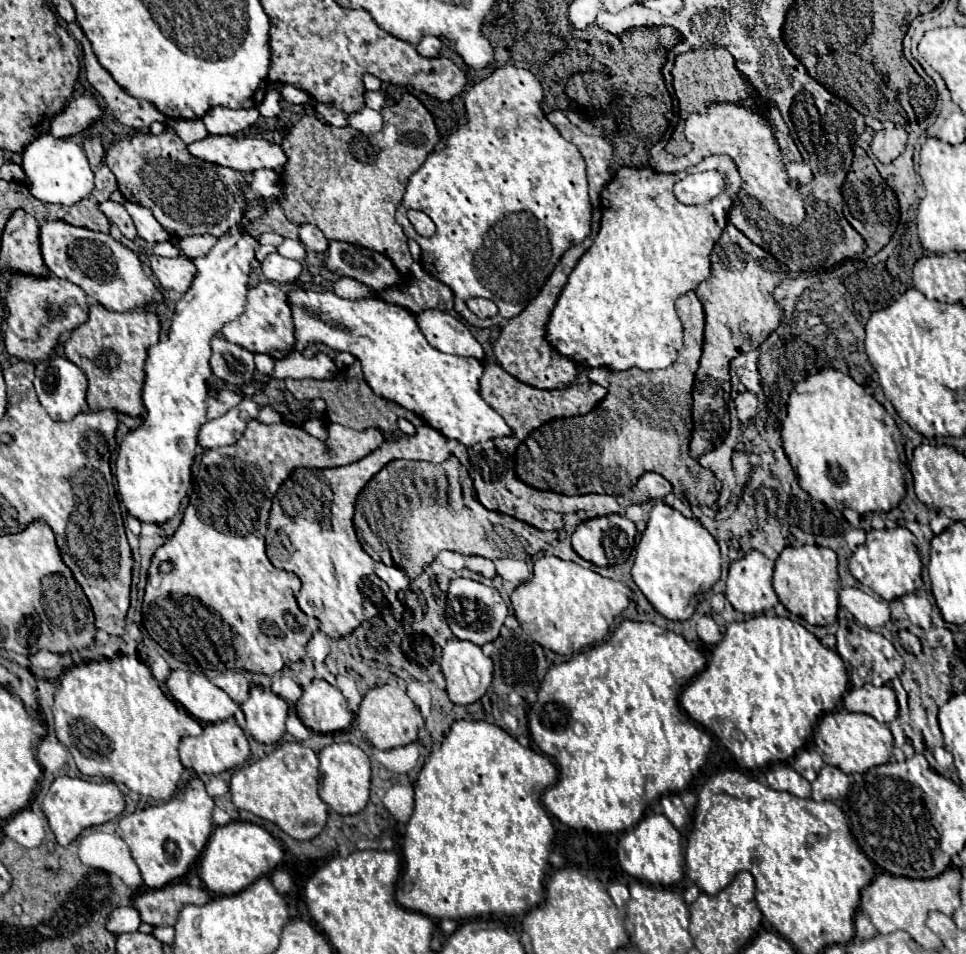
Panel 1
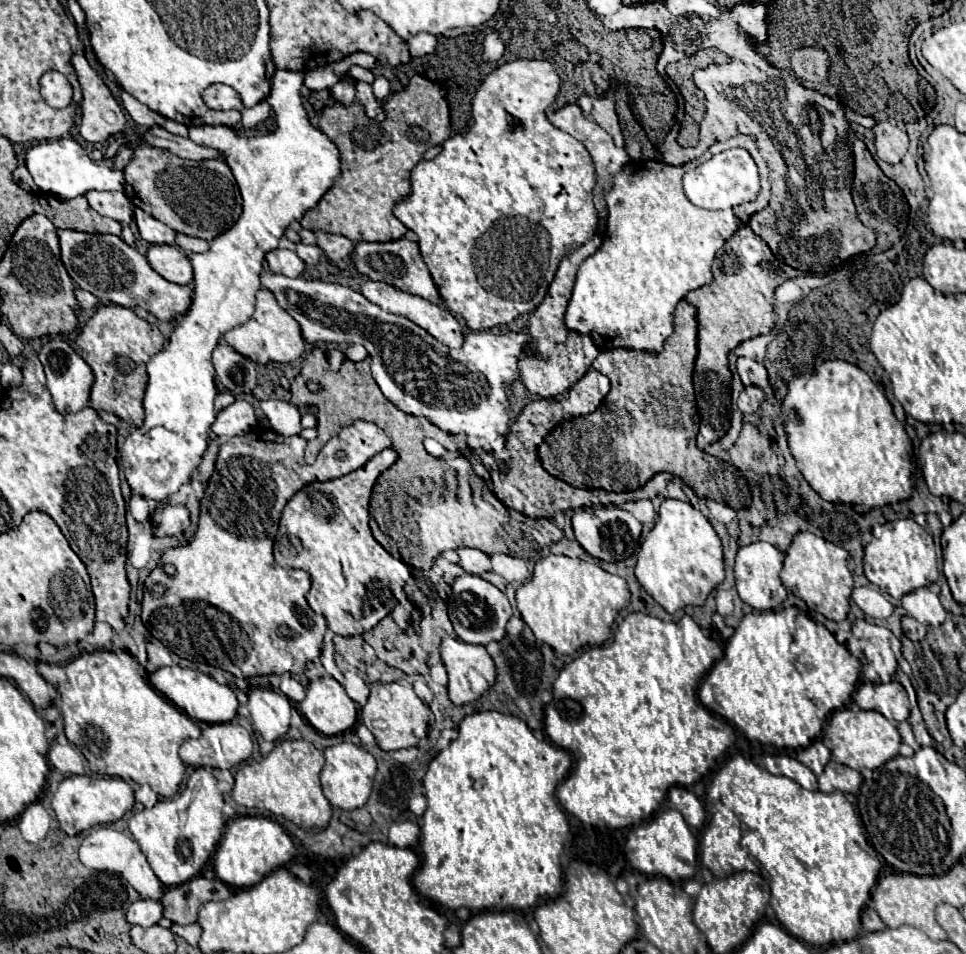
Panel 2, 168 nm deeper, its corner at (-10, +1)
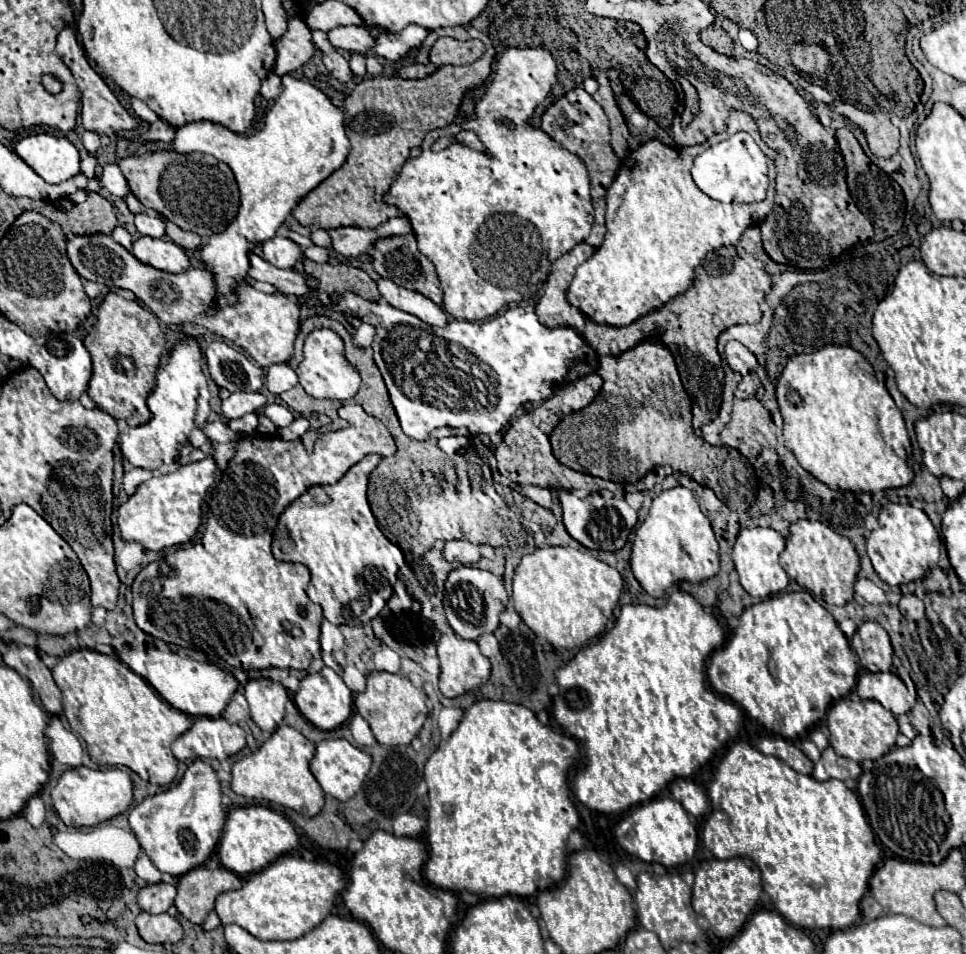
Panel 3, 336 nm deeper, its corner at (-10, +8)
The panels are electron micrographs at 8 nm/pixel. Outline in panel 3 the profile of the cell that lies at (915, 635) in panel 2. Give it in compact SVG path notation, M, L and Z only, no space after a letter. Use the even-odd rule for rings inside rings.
M904 595L900 599L900 613L908 621L920 621L924 617L924 603L918 595Z

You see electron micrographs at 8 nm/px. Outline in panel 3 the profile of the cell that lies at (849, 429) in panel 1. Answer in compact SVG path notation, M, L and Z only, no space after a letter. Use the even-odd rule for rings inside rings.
M826 345L814 353L788 357L776 383L776 401L784 419L786 447L810 475L826 483L830 489L876 493L912 483L914 471L908 467L910 437L904 427L902 413L884 382L874 377L872 365L858 351L846 345Z

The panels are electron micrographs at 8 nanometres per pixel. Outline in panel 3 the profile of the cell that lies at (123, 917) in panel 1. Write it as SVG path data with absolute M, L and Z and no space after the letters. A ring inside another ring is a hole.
M170 883L146 885L138 893L138 905L142 911L148 911L148 913L164 913L174 903L176 893L178 893L176 885L170 885Z

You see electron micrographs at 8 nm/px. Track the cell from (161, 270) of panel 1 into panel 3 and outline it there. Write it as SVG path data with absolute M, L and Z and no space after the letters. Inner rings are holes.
M140 237L132 245L132 255L140 263L166 273L182 273L188 269L186 253L172 241Z

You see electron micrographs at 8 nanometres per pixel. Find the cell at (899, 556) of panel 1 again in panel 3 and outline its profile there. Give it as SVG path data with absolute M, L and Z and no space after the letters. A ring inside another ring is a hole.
M886 503L880 509L878 523L880 527L870 533L866 545L874 571L882 581L888 585L904 585L924 577L930 569L936 567L940 556L940 535L922 509L912 505Z

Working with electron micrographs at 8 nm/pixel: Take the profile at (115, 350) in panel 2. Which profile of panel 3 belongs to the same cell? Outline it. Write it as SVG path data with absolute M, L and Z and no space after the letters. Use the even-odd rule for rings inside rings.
M108 293L100 305L98 323L84 339L94 363L94 373L88 385L90 399L114 419L124 419L130 427L150 421L152 413L146 399L156 385L156 369L160 365L164 343L166 339L154 313L140 307L138 301Z

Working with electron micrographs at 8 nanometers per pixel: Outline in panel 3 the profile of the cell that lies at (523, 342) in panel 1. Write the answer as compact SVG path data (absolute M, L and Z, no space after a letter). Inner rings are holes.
M580 243L572 251L564 253L558 261L554 261L548 281L544 285L544 295L540 295L540 301L536 305L536 315L542 325L546 327L562 327L570 325L578 333L584 331L584 315L580 309L570 305L566 301L566 291L570 281L574 279L576 267L584 263L588 257L592 257L594 247Z

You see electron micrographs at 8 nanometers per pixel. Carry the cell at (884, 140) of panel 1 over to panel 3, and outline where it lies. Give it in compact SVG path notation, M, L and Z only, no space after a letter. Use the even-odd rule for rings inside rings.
M832 101L828 105L828 109L838 115L844 115L848 121L862 127L868 147L876 157L892 157L898 151L900 131L892 125L892 121L886 113L860 111L854 105L848 105L842 101Z

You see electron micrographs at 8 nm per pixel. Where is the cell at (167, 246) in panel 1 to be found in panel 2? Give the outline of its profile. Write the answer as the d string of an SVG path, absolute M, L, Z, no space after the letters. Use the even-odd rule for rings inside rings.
M276 70L272 78L272 90L266 100L272 106L272 110L276 110L274 136L278 140L250 140L250 144L244 144L242 140L238 140L238 134L230 130L228 126L192 126L190 128L190 138L196 144L210 146L222 152L226 164L230 166L240 186L244 212L228 232L212 240L208 252L188 254L192 268L194 268L194 294L192 294L190 308L180 320L180 324L174 328L166 348L154 354L148 362L150 380L148 380L148 388L144 396L146 418L144 418L144 424L126 438L122 456L120 456L122 466L124 466L124 476L132 492L146 500L166 504L168 498L176 494L182 484L190 482L192 470L196 470L196 466L202 460L202 454L208 448L208 438L210 438L208 432L216 420L214 400L216 400L218 388L214 380L216 372L212 364L212 350L216 348L222 334L248 322L250 316L254 314L256 292L260 288L260 268L262 268L266 252L278 246L278 240L284 236L284 230L290 226L290 222L300 220L306 210L314 208L318 200L326 194L326 190L340 176L338 148L330 142L328 136L324 136L318 128L312 128L312 124L308 122L308 116L300 98L302 82L304 82L304 74L292 72L292 70Z

